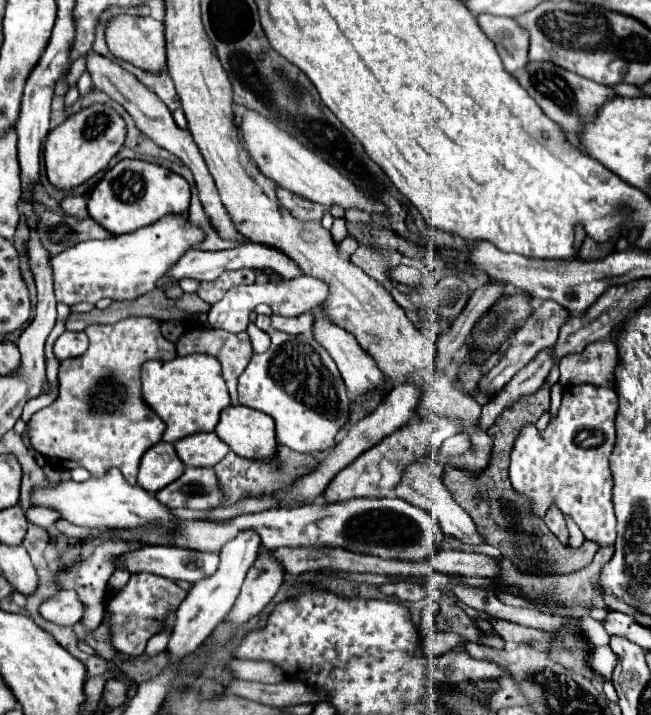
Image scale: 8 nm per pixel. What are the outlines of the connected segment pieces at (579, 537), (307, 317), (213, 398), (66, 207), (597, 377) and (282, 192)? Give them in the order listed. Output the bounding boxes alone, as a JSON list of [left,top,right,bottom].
[[566,518,584,548],[272,312,312,334],[140,354,230,444],[60,196,88,218],[560,338,618,388],[276,186,324,222]]

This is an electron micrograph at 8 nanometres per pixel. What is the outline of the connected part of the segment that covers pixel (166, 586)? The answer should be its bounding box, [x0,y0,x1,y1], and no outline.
[106,572,188,656]

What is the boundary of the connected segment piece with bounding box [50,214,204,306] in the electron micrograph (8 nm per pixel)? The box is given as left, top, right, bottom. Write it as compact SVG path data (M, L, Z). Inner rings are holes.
M164 216L152 226L144 226L130 234L106 240L80 242L74 248L52 256L56 300L68 306L78 302L98 302L100 298L134 300L156 288L156 282L188 252L204 240L204 230L188 220L188 216Z

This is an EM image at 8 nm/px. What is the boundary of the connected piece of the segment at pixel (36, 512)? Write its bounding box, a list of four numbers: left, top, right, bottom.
[26,506,60,528]

